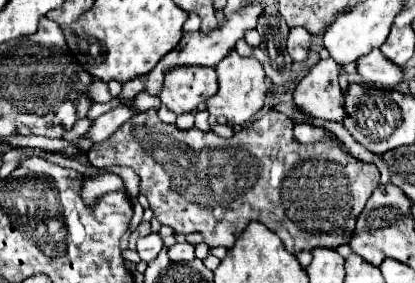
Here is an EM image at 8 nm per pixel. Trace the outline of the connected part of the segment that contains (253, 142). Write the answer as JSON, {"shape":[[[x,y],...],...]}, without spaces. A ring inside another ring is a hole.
{"shape":[[[150,109],[136,113],[106,141],[92,145],[88,159],[94,167],[132,167],[140,175],[140,193],[150,201],[154,217],[158,217],[162,225],[172,227],[176,233],[188,235],[198,231],[210,249],[230,249],[250,221],[260,221],[274,231],[290,253],[312,251],[316,247],[336,249],[338,245],[350,241],[356,219],[360,217],[372,191],[380,185],[380,173],[374,163],[362,163],[346,155],[334,135],[318,143],[302,145],[296,141],[292,129],[294,121],[288,115],[268,111],[248,129],[234,133],[230,139],[222,139],[210,131],[202,133],[196,127],[182,131],[176,125],[166,125],[158,119],[156,111]],[[194,139],[212,139],[212,149],[204,149],[206,145]]]}

